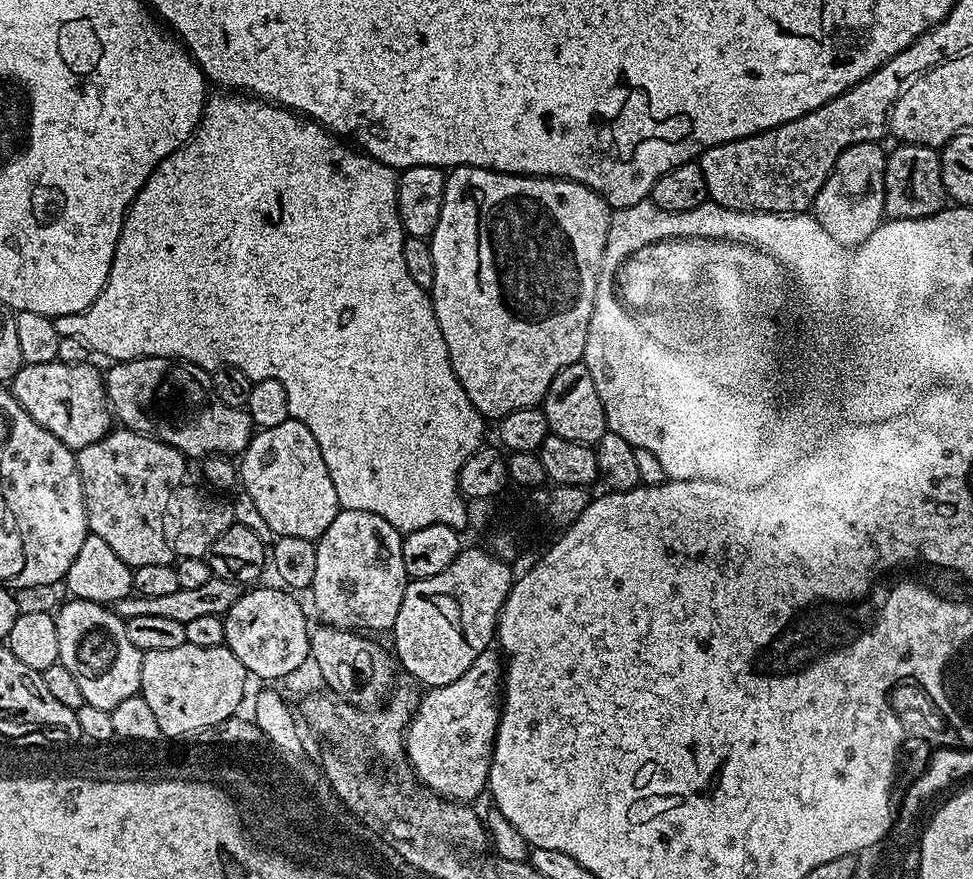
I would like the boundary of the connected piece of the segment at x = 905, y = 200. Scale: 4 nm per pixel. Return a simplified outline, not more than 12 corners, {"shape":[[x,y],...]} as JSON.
{"shape":[[940,152],[887,153],[884,215],[933,216],[946,207]]}

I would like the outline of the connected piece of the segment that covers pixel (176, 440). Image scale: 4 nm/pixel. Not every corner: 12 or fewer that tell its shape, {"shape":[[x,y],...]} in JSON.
{"shape":[[166,356],[103,373],[113,417],[185,458],[254,435],[209,369]]}

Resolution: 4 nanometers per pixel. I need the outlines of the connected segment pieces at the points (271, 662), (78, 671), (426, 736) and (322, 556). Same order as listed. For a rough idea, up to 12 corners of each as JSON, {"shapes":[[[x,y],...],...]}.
{"shapes":[[[252,586],[224,613],[245,673],[280,682],[310,655],[291,591]],[[109,605],[55,613],[58,661],[85,704],[140,691],[144,653]],[[478,654],[421,695],[404,731],[417,781],[485,795],[505,665]],[[341,510],[315,541],[325,625],[391,630],[410,577],[402,533]]]}

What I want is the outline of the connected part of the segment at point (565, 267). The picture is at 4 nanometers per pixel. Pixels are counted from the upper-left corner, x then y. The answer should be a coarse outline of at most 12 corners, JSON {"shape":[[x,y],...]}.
{"shape":[[447,173],[430,295],[489,421],[583,361],[610,205]]}

